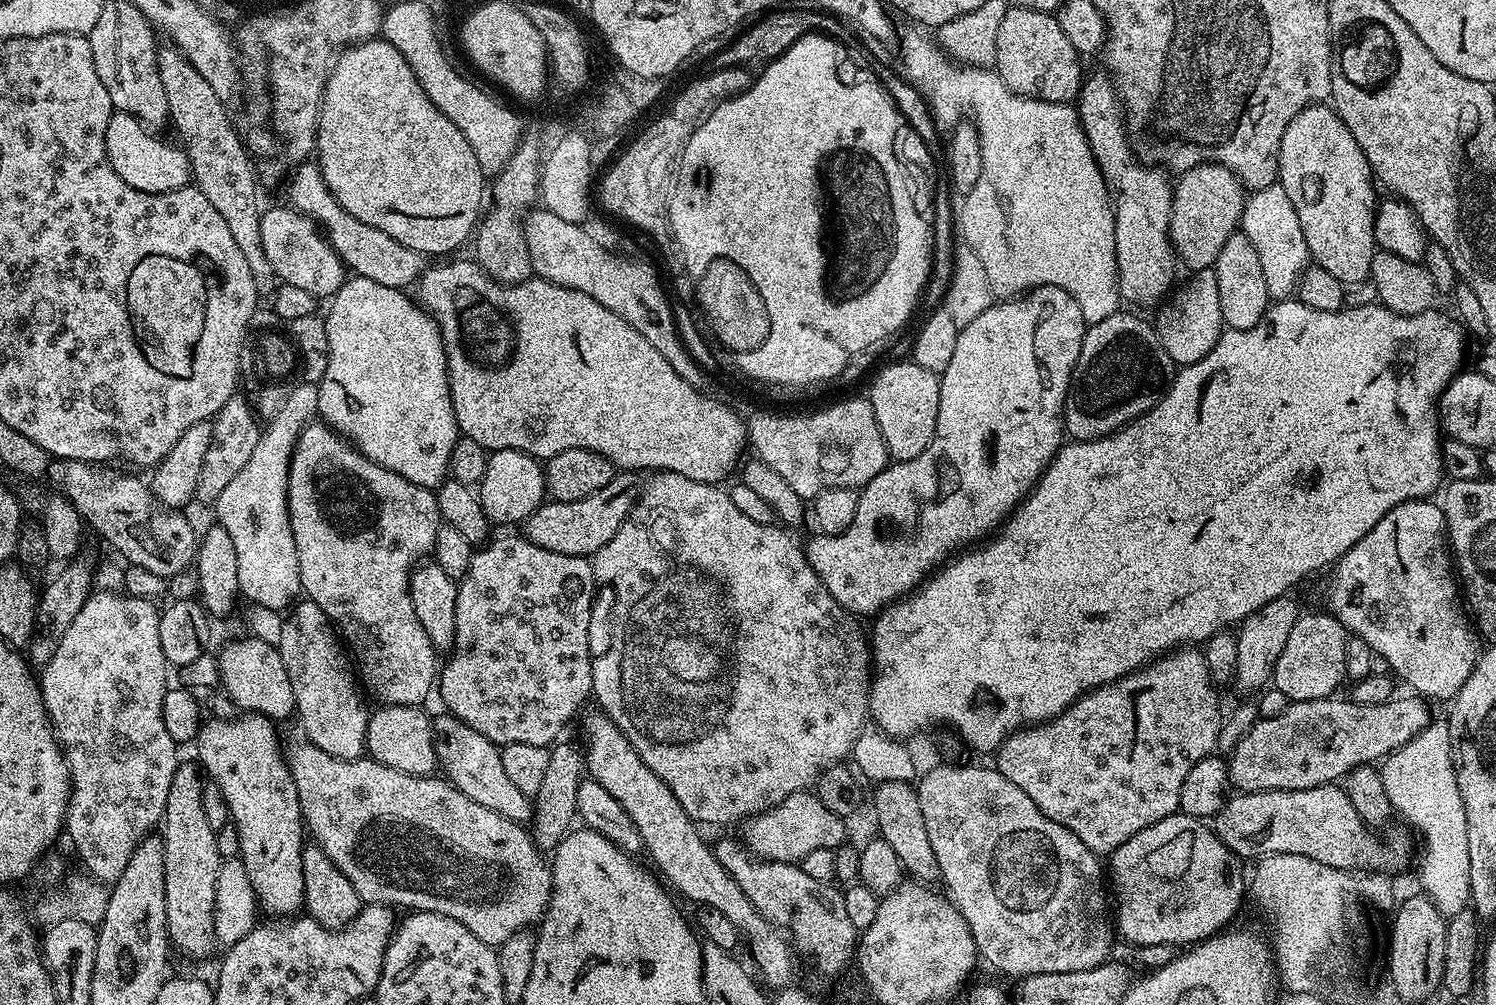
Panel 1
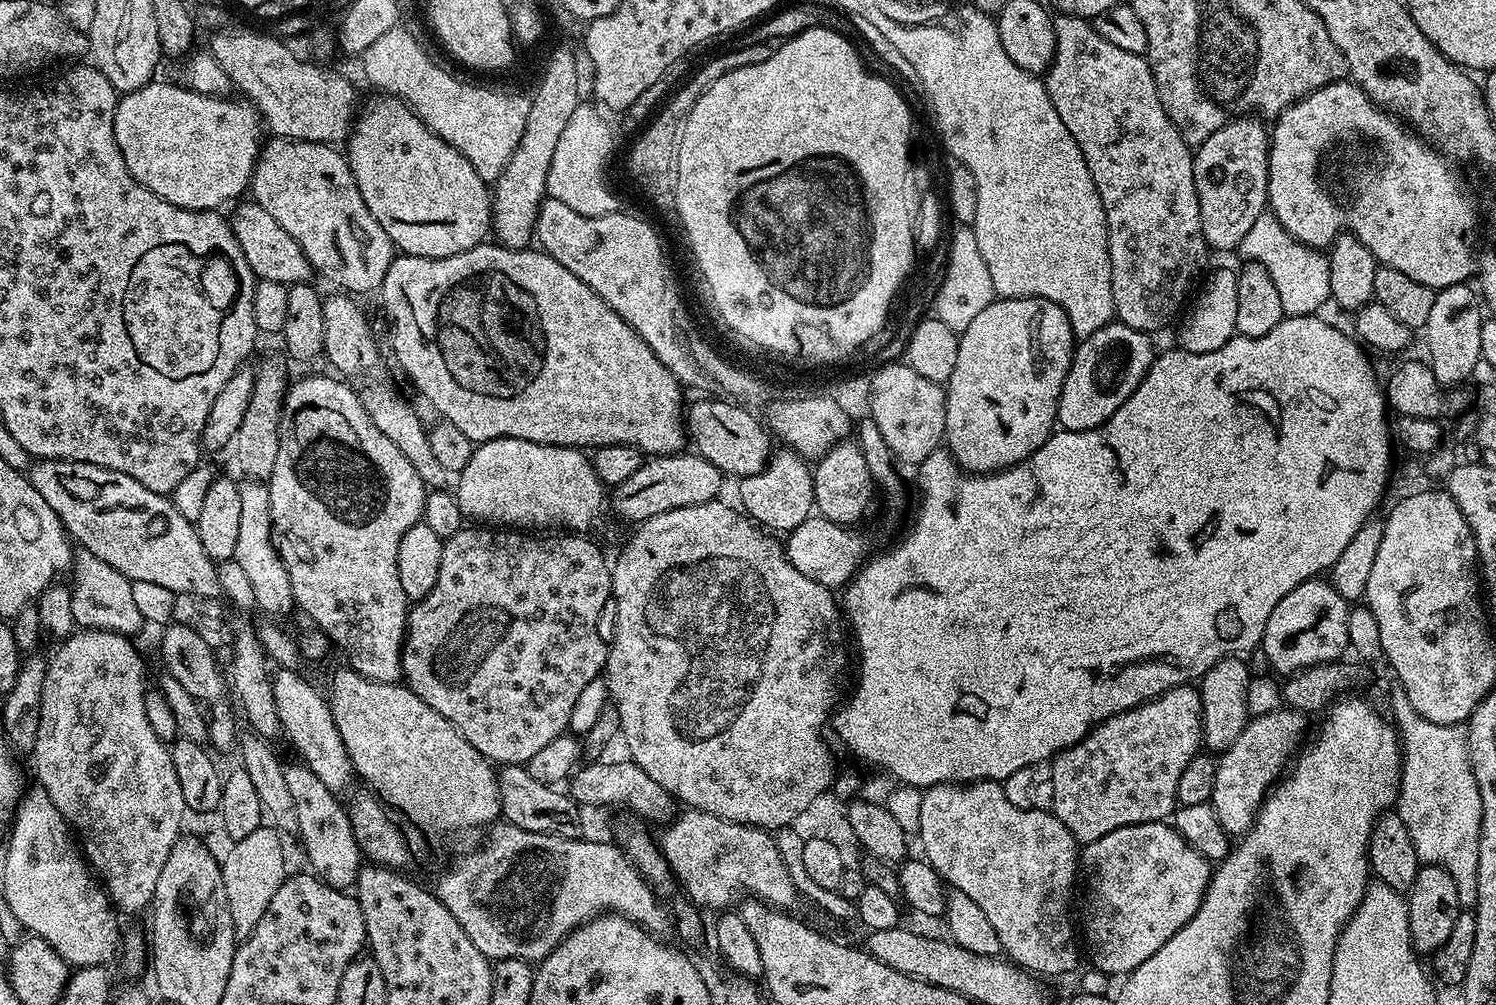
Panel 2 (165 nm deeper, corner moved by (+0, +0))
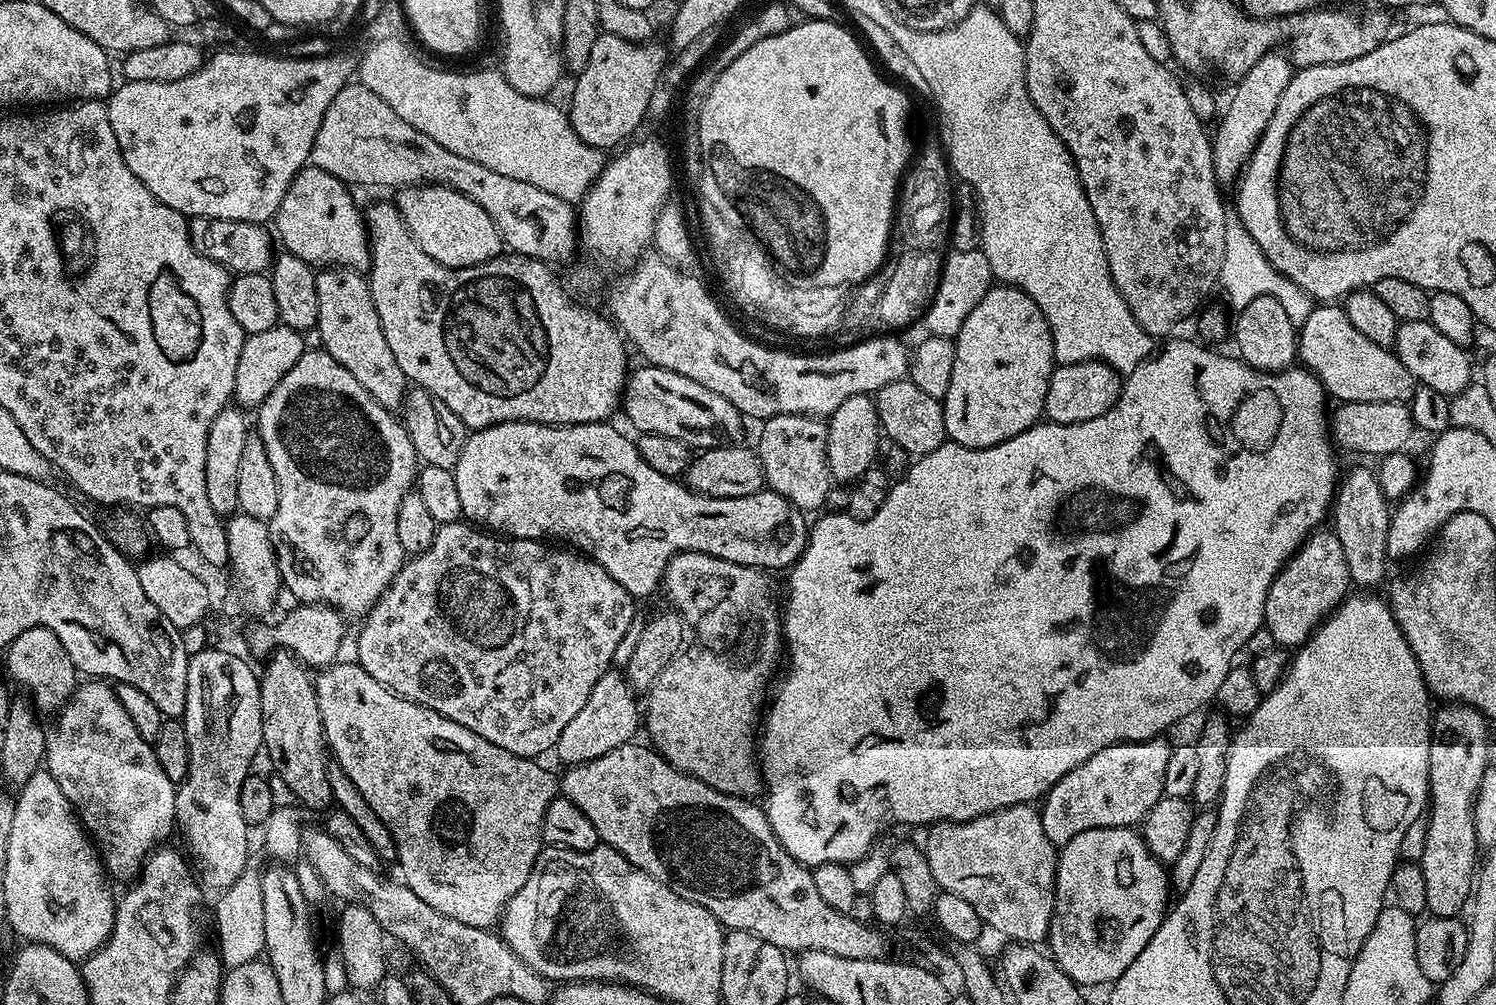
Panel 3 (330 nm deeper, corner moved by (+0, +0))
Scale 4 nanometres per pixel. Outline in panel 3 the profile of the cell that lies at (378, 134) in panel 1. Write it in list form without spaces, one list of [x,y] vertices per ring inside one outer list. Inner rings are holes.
[[[425,184],[411,188],[401,188],[395,193],[394,203],[408,233],[415,238],[442,266],[465,268],[492,260],[501,255],[502,241],[490,214],[478,206],[466,194],[455,192],[443,184]]]

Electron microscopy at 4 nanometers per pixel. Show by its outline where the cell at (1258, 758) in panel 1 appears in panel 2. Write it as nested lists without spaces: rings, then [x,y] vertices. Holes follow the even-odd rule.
[[[1289,708],[1253,717],[1249,719],[1242,734],[1234,738],[1231,746],[1219,753],[1210,803],[1214,814],[1218,814],[1218,822],[1228,833],[1243,834],[1251,829],[1260,805],[1297,755],[1306,720],[1303,713]]]

